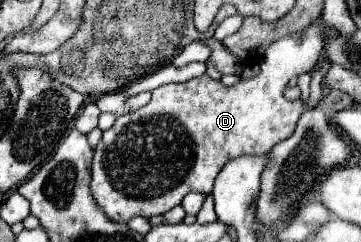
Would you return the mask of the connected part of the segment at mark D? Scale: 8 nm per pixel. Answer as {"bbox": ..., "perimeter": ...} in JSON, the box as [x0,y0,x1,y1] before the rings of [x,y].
{"bbox":[90,18,328,222],"perimeter":[[[320,18],[310,24],[306,32],[282,36],[268,46],[258,76],[250,80],[238,80],[234,86],[224,86],[222,82],[216,82],[204,74],[184,84],[164,84],[152,92],[150,104],[140,110],[120,114],[116,124],[104,132],[100,144],[94,150],[90,192],[96,204],[114,222],[128,222],[134,216],[150,218],[156,214],[164,214],[170,208],[178,206],[188,192],[210,194],[212,184],[226,162],[242,154],[260,156],[270,152],[278,142],[286,140],[294,132],[300,114],[306,110],[304,102],[290,102],[284,98],[282,92],[294,76],[310,72],[318,64],[322,48],[326,44],[326,32],[328,28]]]}

